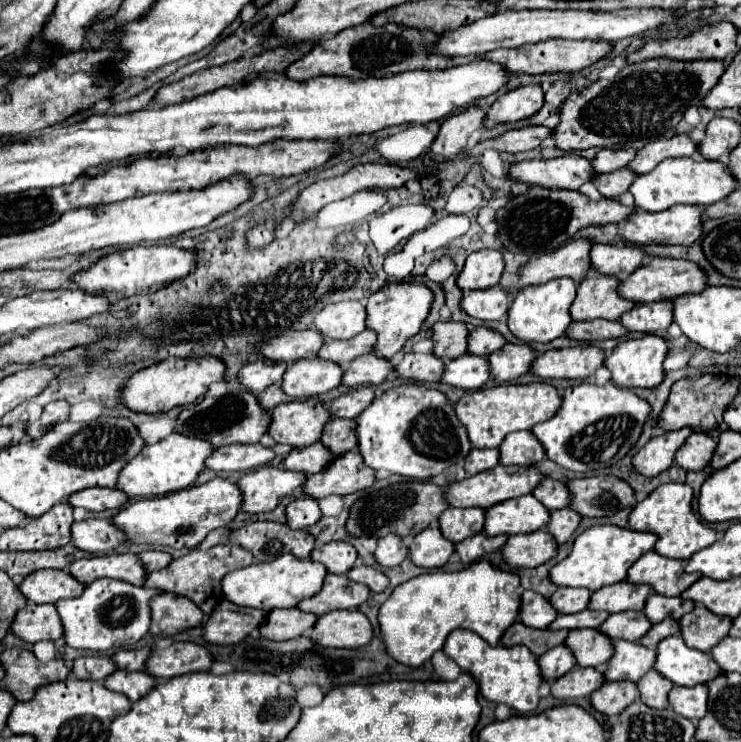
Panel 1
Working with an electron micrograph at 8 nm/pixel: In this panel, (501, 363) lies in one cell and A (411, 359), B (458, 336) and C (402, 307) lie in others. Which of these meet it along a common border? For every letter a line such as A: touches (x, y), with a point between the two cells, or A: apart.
A: apart
B: apart
C: apart

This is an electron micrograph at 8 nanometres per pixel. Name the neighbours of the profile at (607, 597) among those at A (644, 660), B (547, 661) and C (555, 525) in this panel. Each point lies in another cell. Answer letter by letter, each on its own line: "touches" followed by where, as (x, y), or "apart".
A: apart
B: apart
C: apart

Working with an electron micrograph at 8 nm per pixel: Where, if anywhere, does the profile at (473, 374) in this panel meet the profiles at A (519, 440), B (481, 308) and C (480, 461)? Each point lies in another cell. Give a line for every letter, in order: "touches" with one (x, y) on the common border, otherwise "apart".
A: apart
B: apart
C: apart

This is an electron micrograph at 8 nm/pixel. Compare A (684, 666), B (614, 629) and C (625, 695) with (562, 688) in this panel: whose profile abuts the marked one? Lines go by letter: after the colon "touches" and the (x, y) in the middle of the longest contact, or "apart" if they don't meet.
A: apart
B: apart
C: touches (597, 688)

